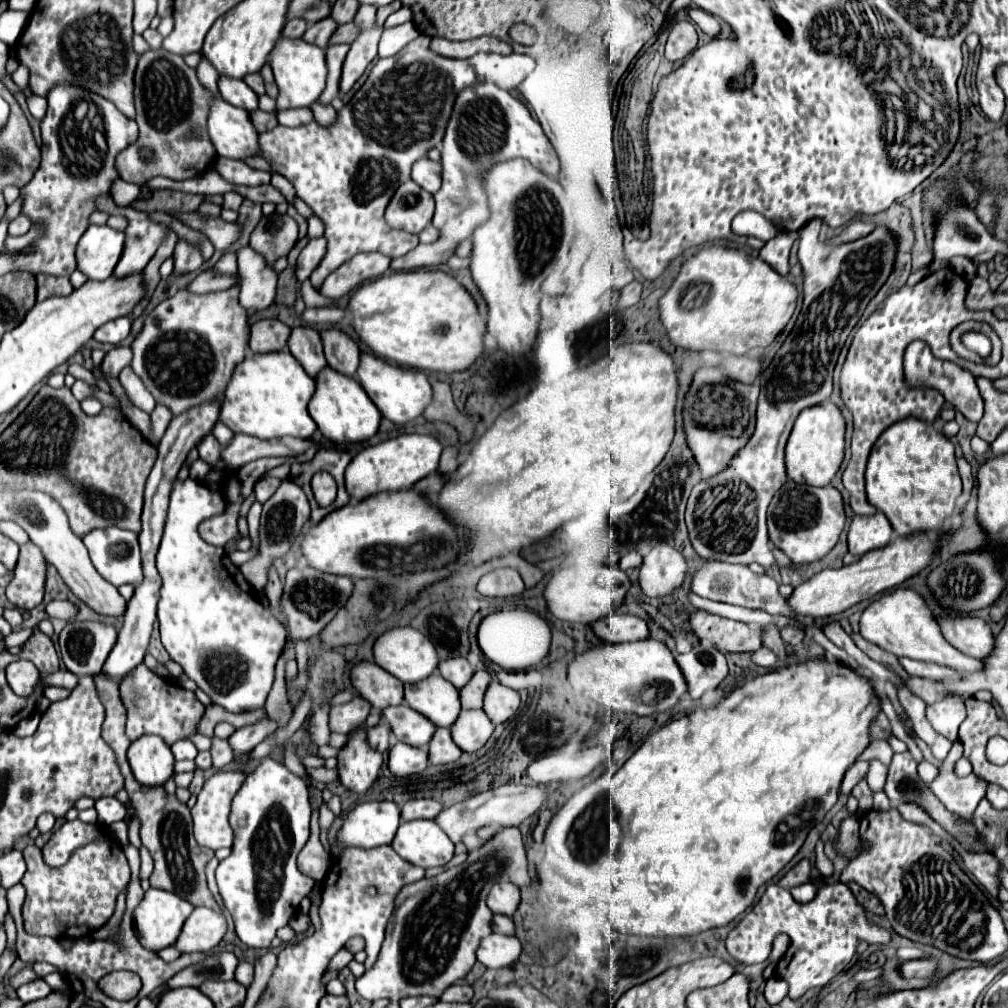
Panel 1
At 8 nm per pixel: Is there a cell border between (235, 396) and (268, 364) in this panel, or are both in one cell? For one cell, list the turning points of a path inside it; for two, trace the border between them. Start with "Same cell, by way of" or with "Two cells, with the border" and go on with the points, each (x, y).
Same cell, by way of (268, 375)

